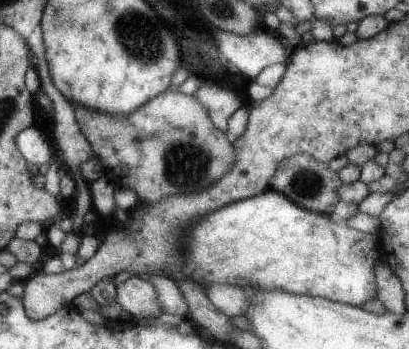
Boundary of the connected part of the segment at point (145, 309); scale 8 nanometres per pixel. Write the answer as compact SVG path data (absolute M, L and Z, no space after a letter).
M131 275L115 287L115 301L133 318L155 318L161 305L154 286L141 277Z

